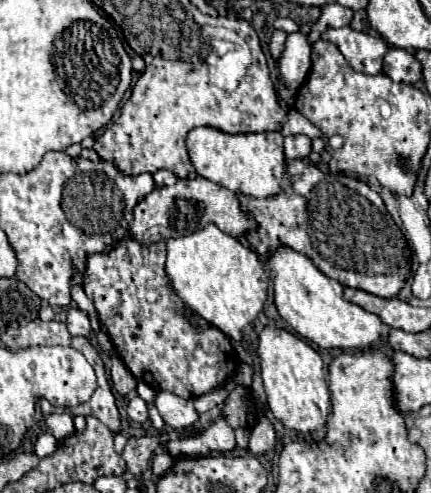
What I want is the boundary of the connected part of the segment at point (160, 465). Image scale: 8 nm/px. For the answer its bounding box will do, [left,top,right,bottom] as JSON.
[151,452,173,476]

